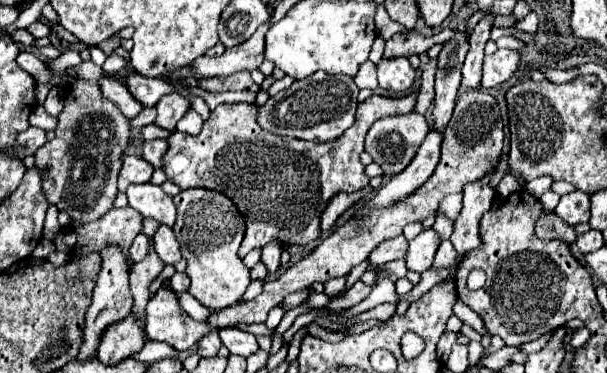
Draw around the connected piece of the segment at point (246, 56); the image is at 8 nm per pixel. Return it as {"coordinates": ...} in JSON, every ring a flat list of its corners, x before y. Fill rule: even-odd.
{"coordinates":[[269,20,265,24,261,24,247,42,225,50,223,56,219,56,219,58,201,56,199,60,195,60,195,68,191,68,191,72,201,74,203,78,211,78,211,76,231,76,241,70,259,68,263,62,267,30,269,30]]}

